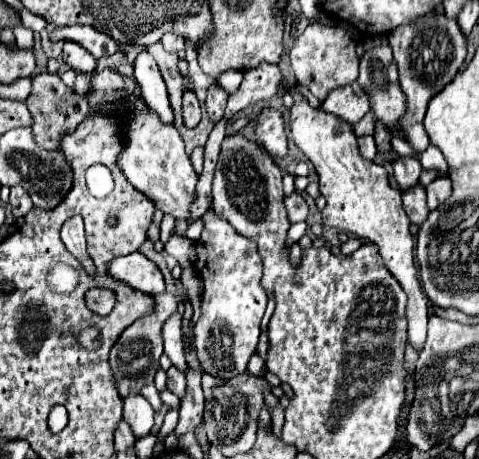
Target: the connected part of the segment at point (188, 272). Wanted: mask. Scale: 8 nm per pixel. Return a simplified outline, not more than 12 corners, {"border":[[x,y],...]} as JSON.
{"border":[[184,268],[180,282],[188,290],[194,316],[200,318],[200,282],[192,268]]}

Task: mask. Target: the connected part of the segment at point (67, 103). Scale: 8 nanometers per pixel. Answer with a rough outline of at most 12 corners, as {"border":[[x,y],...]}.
{"border":[[38,74],[26,100],[44,148],[88,116],[86,96]]}

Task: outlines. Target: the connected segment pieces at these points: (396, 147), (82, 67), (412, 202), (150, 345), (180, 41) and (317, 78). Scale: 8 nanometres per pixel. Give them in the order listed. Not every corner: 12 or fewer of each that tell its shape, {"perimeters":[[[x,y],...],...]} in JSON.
{"perimeters":[[[390,137],[393,150],[400,156],[414,156],[416,152],[401,137]],[[64,42],[62,58],[76,72],[96,68],[90,52]],[[416,184],[402,192],[404,210],[414,224],[428,216],[426,190]],[[170,292],[122,332],[110,352],[122,398],[154,380]],[[164,34],[162,44],[168,52],[184,50],[184,38]],[[320,22],[296,38],[296,80],[320,100],[358,78],[356,42]]]}

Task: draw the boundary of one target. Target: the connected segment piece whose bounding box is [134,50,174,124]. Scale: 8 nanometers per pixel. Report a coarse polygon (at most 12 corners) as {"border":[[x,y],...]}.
{"border":[[142,50],[134,60],[146,102],[172,124],[166,84],[154,58]]}

